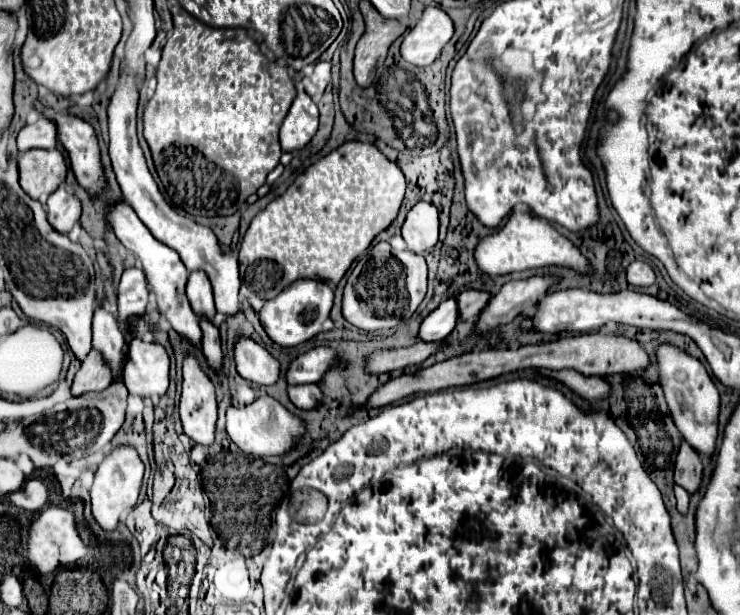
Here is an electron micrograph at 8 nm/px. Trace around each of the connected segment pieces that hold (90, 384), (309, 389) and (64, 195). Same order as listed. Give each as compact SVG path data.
M90 351L82 361L82 367L74 375L70 393L76 397L90 391L104 391L110 383L112 381L108 379L108 367L100 363L100 355L96 355L96 351Z
M292 385L288 387L288 397L298 409L310 411L322 403L322 389L320 385Z
M60 187L48 197L46 213L48 213L48 223L56 231L70 233L70 229L80 219L80 201L74 195L70 195L66 189Z

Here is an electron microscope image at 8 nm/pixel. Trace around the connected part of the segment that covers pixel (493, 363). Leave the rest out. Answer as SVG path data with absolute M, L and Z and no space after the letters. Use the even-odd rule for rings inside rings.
M572 335L562 337L558 341L540 343L540 345L526 345L518 349L488 349L488 351L472 351L464 353L460 357L436 363L426 369L418 369L416 375L402 375L398 379L390 379L386 385L382 385L372 399L368 399L368 407L382 407L390 405L402 397L414 395L414 393L434 393L450 387L464 387L472 383L480 383L498 375L506 375L518 369L530 369L530 367L548 367L548 369L578 369L584 375L614 375L614 373L636 373L644 371L650 365L650 355L638 345L638 341L622 337L622 335Z

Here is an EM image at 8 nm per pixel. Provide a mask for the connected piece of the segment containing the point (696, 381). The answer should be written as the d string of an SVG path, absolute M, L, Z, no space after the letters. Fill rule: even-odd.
M660 345L656 349L656 355L658 355L660 375L662 375L664 395L678 431L700 457L712 459L716 451L718 415L720 415L720 395L716 385L712 383L704 365L698 359L686 355L682 349L676 349L672 345Z

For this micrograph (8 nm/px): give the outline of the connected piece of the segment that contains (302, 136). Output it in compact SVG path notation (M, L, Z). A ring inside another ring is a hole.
M300 91L282 123L279 131L279 141L282 151L302 149L318 129L318 107L316 103Z

